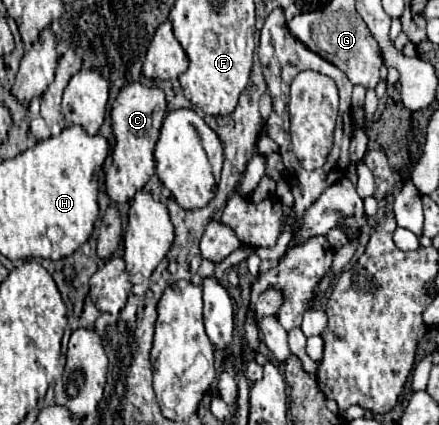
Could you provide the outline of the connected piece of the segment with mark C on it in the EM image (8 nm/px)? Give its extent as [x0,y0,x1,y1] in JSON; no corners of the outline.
[105,82,167,202]

